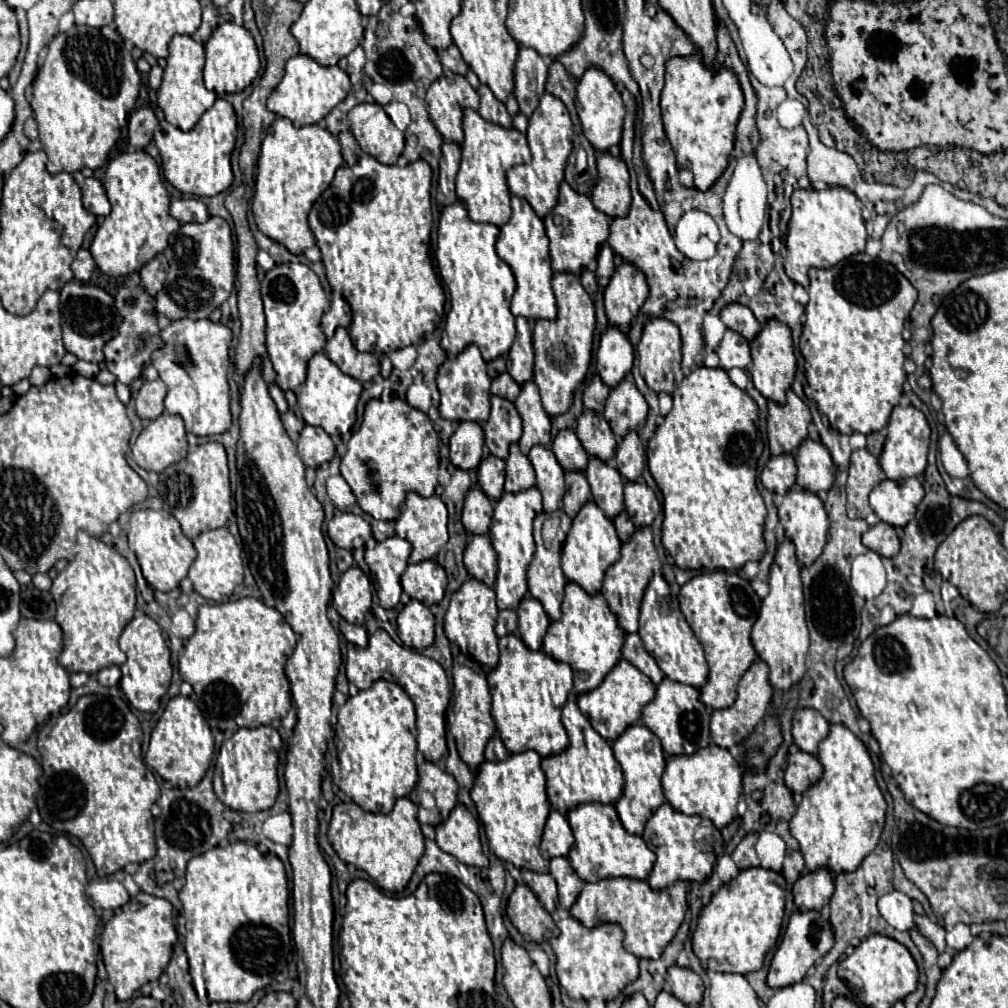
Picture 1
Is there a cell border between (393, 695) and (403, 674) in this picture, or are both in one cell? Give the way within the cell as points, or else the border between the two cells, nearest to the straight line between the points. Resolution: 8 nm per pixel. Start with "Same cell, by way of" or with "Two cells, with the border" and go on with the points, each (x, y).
Two cells, with the border (360, 690), (370, 688), (373, 682), (377, 682), (377, 680), (395, 682), (395, 684), (398, 684), (405, 690), (415, 705), (416, 742), (419, 756)

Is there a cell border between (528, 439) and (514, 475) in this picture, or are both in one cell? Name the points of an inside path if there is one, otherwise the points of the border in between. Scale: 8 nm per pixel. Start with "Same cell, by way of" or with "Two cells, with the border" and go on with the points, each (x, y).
Two cells, with the border (518, 442), (521, 452), (527, 455)

